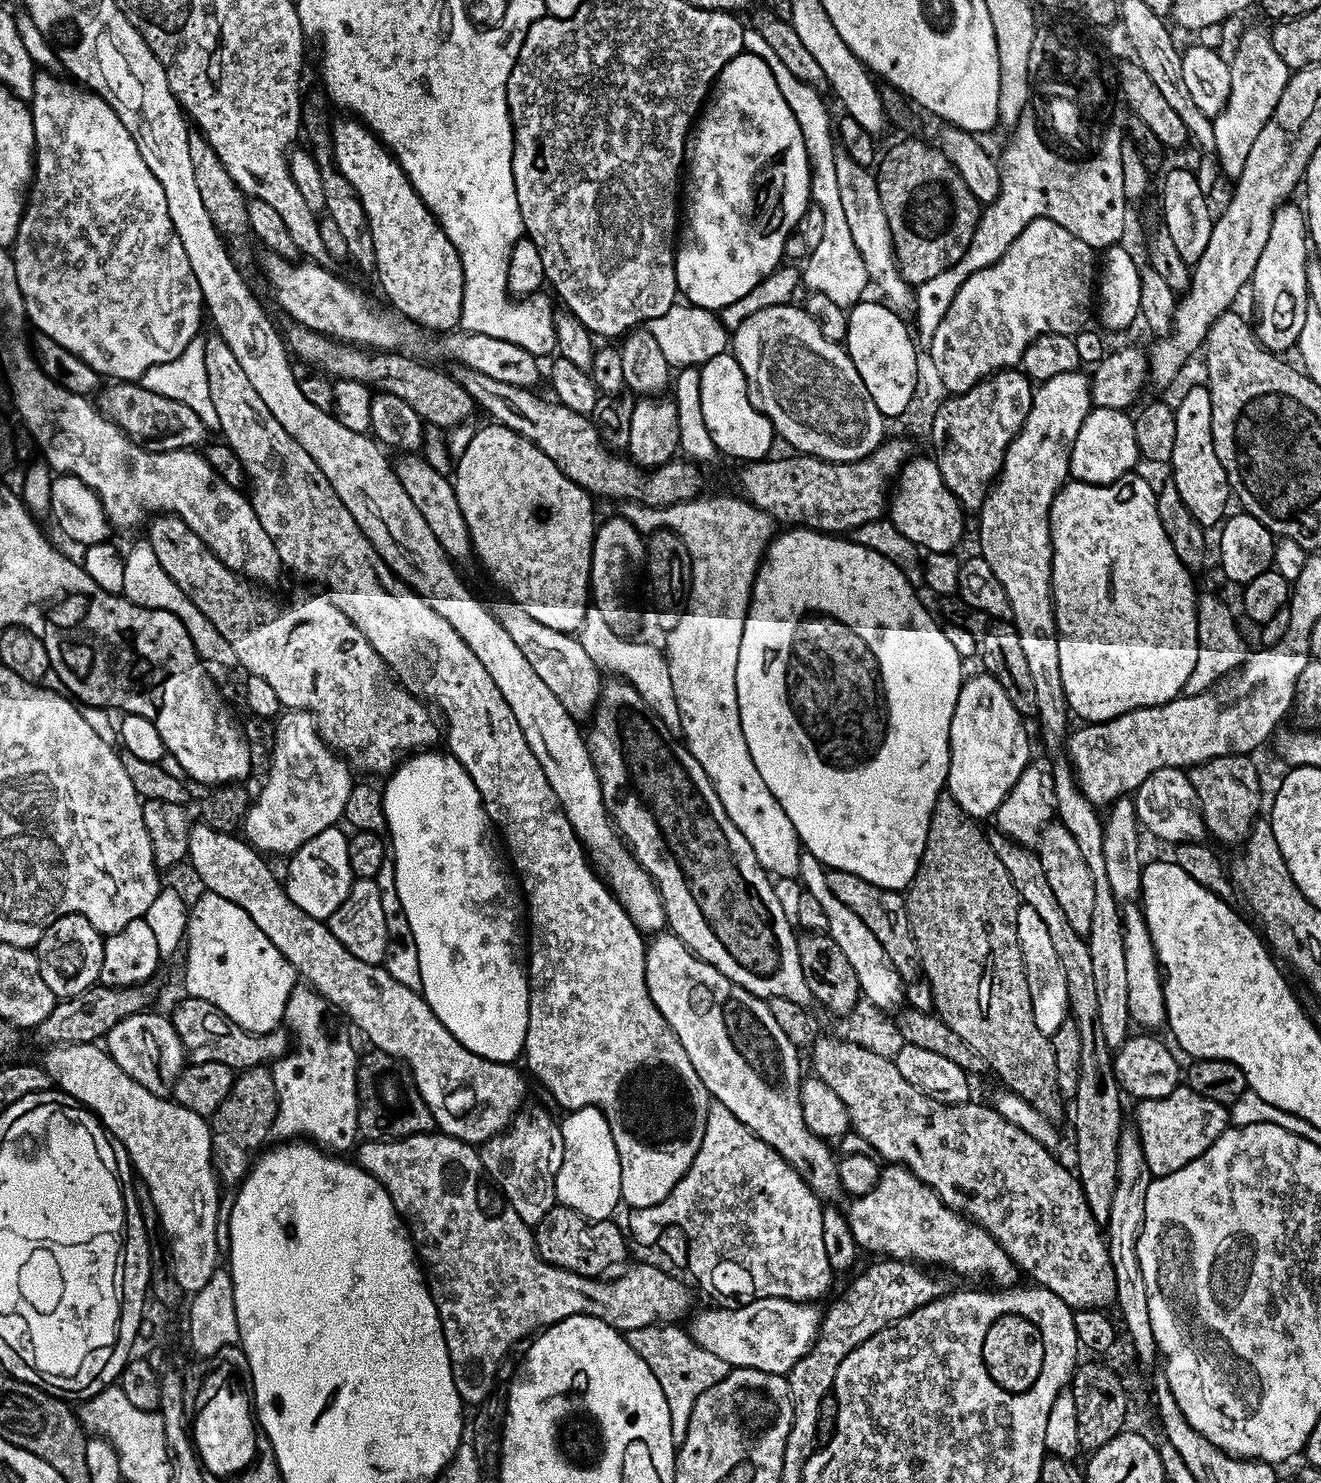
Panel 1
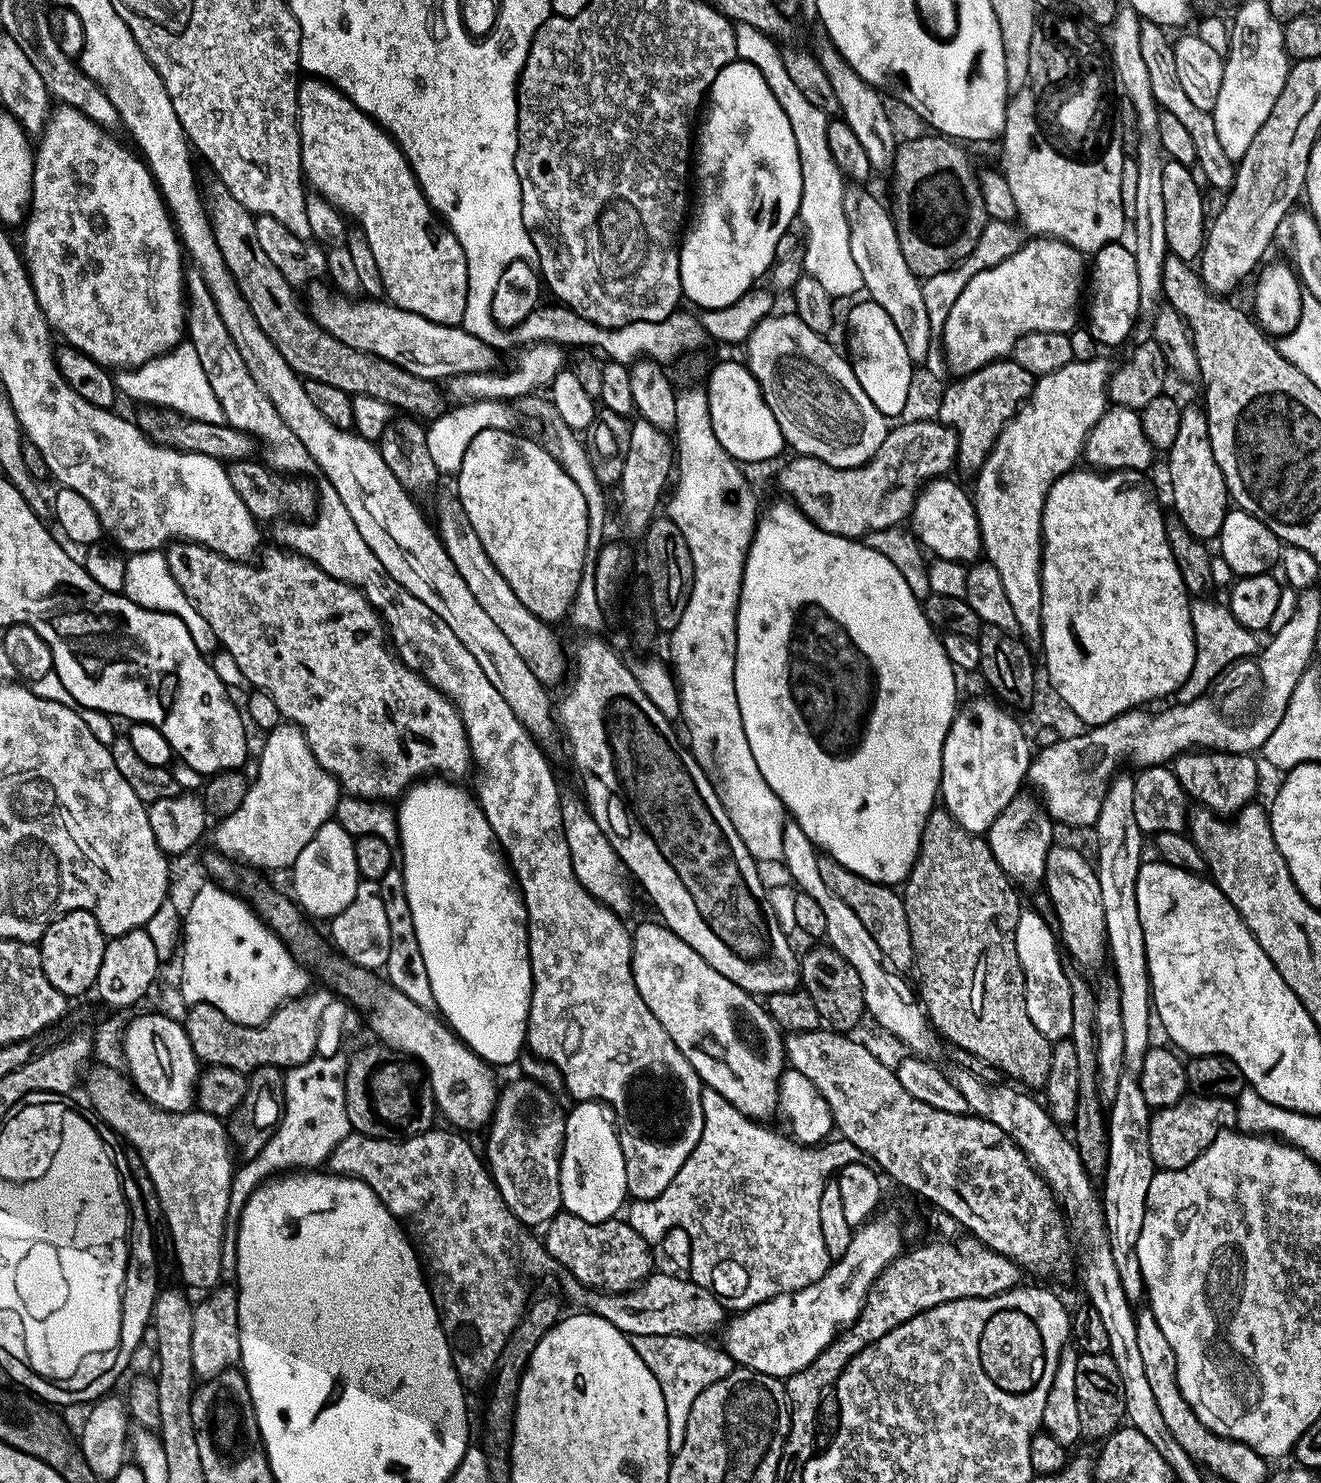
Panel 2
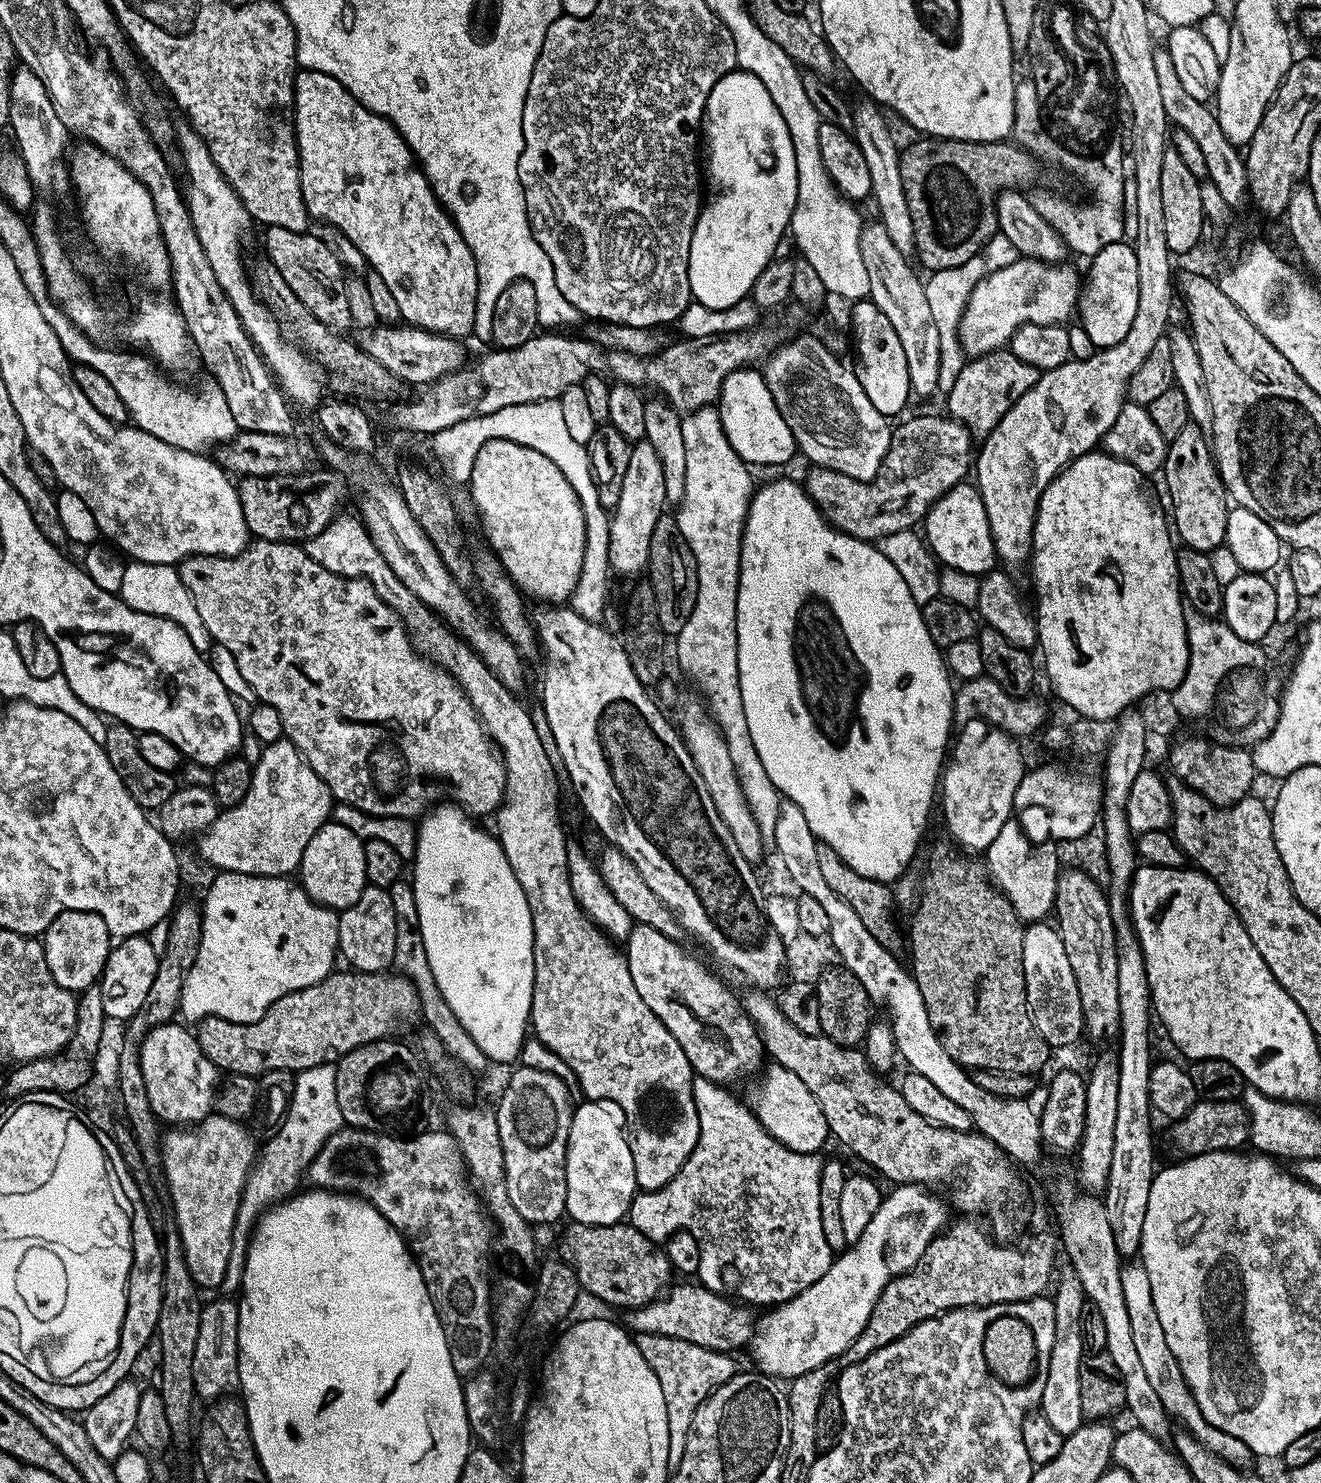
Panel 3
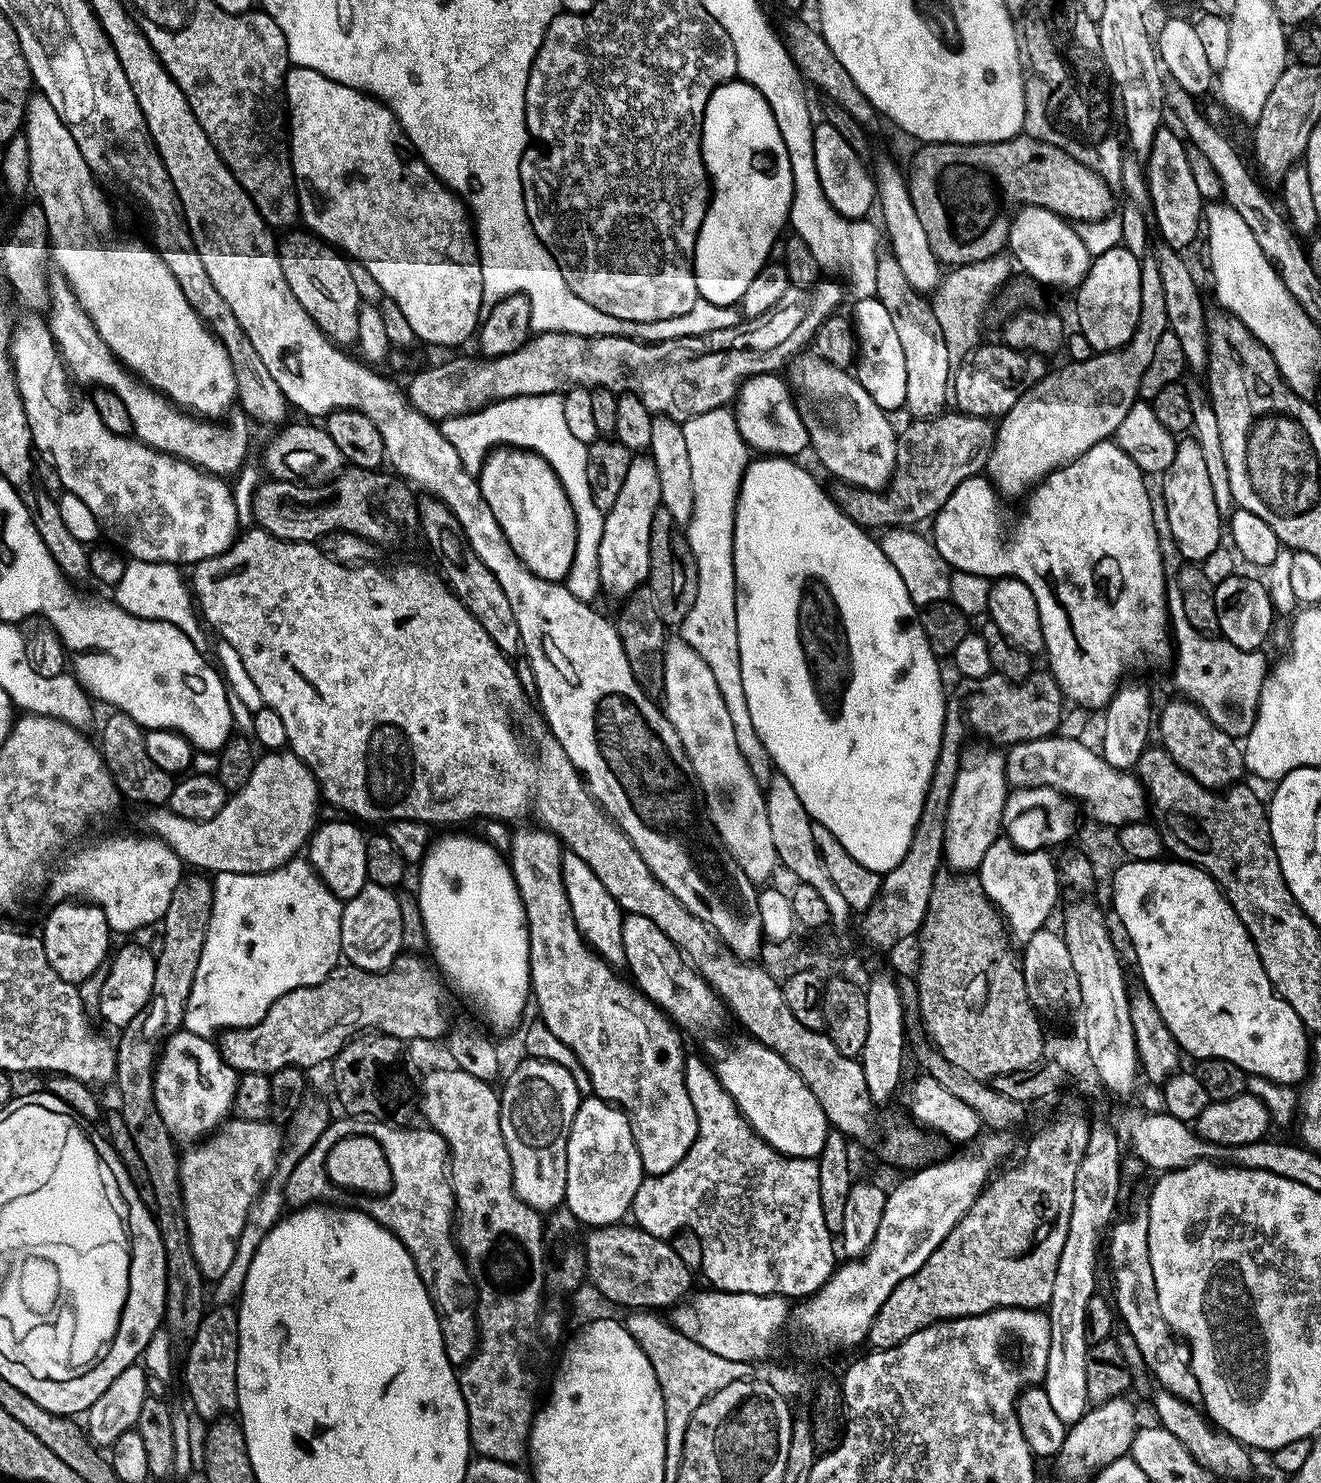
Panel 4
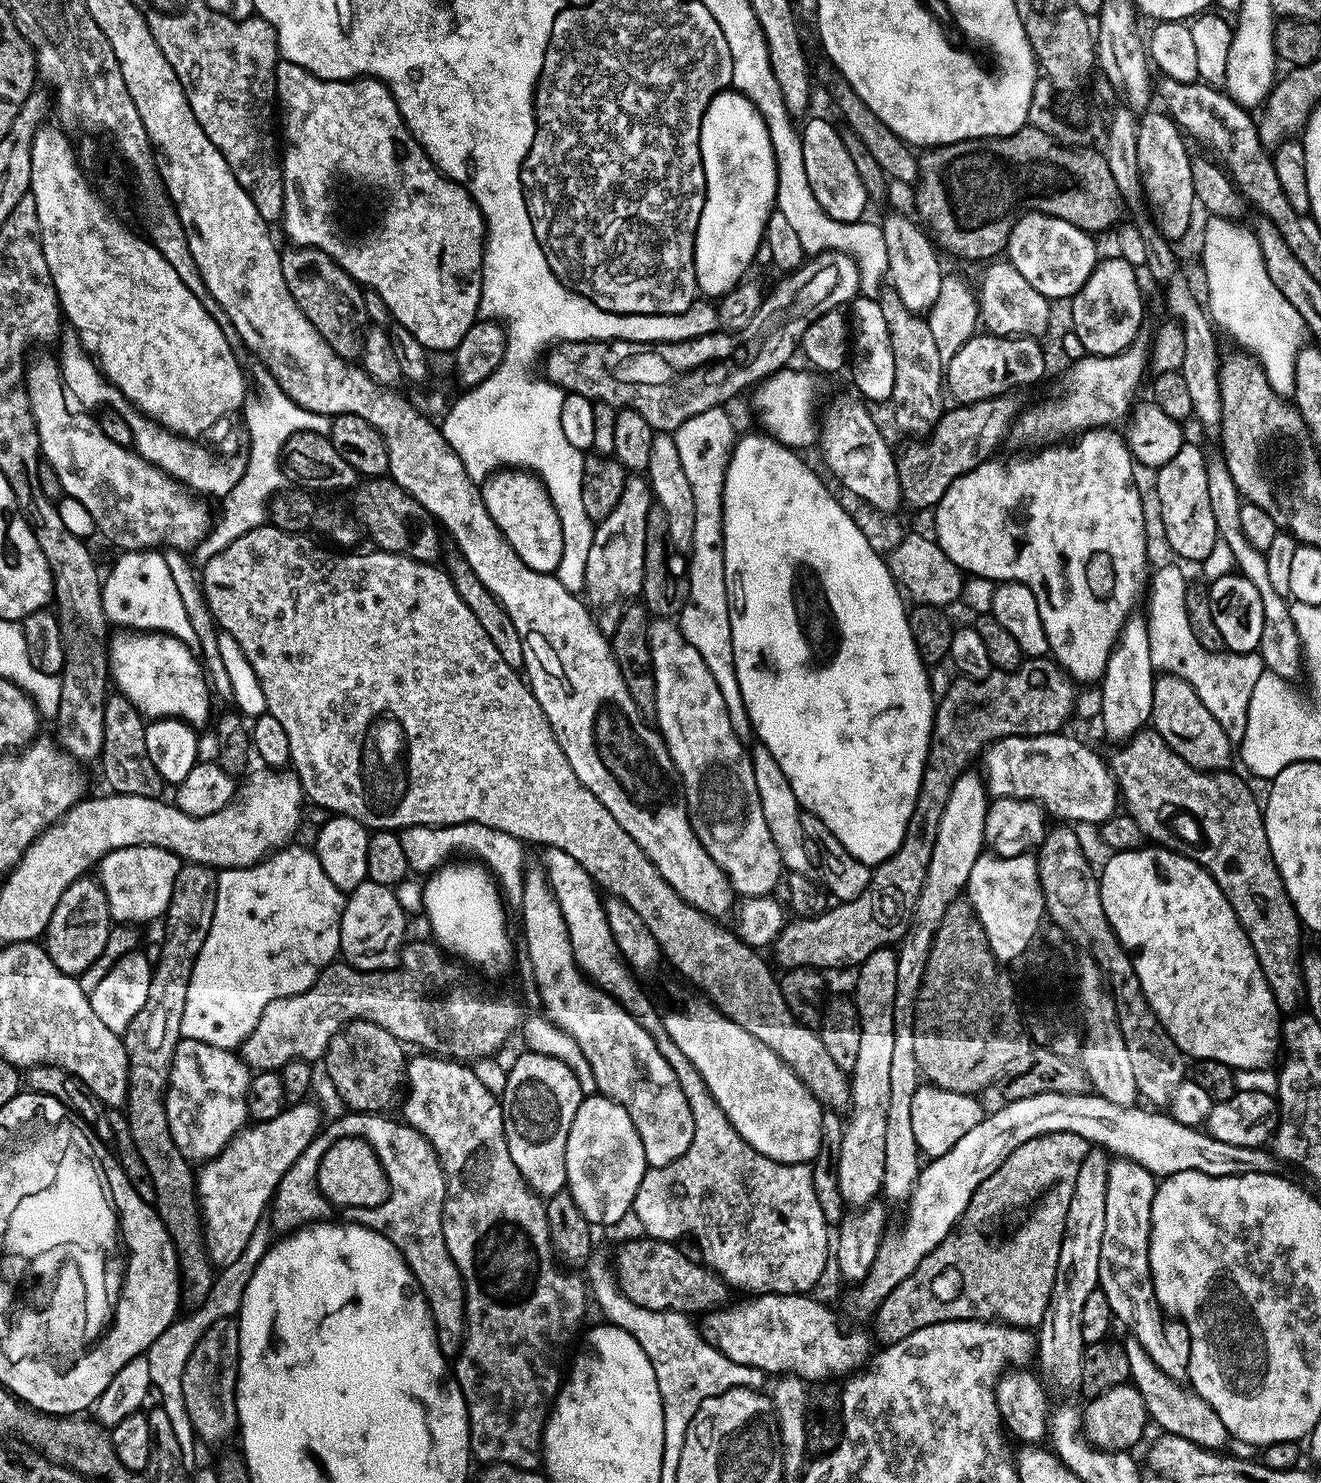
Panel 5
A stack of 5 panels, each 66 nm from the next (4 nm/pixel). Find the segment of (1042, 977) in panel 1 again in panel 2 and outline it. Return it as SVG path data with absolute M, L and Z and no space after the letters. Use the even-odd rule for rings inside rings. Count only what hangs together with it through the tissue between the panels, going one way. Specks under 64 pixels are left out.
M1035 910L1021 911L1016 927L1016 949L1018 962L1022 966L1024 975L1024 1001L1026 1014L1030 1014L1030 1022L1038 1034L1049 1040L1067 1040L1071 1037L1074 1026L1074 1010L1072 1009L1072 995L1068 972L1060 961L1062 948L1058 943L1057 933L1053 925Z

